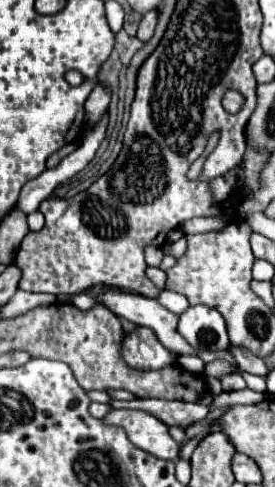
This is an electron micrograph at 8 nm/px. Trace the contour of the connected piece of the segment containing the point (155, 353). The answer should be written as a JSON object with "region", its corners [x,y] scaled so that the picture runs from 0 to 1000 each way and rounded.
{"region":[[[491,671],[484,680],[455,684],[440,704],[440,737],[462,754],[542,762],[542,758],[593,758],[622,745],[651,745],[651,733],[607,721],[571,688],[535,671]]]}

